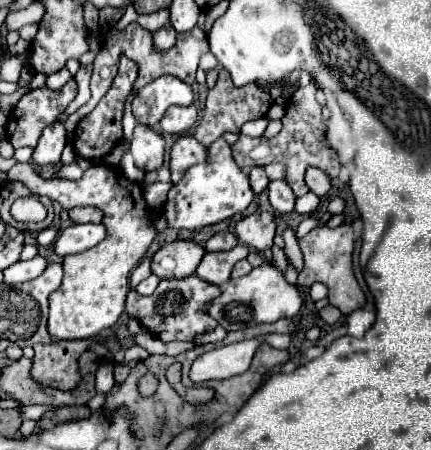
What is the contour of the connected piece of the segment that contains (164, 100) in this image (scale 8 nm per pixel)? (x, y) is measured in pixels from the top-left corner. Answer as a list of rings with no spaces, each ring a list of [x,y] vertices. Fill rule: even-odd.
[[[163,75],[151,83],[147,83],[133,97],[133,115],[139,123],[157,127],[163,113],[171,105],[191,105],[193,91],[181,79]]]

